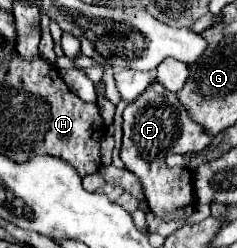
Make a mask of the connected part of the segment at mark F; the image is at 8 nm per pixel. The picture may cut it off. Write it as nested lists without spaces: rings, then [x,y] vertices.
[[[162,84],[150,86],[146,94],[124,108],[124,140],[120,158],[124,166],[134,172],[142,184],[146,204],[150,200],[150,210],[162,220],[178,220],[194,214],[194,194],[192,194],[192,172],[188,169],[169,168],[166,165],[168,154],[188,154],[202,152],[210,144],[212,136],[194,126],[176,94],[164,90]]]

